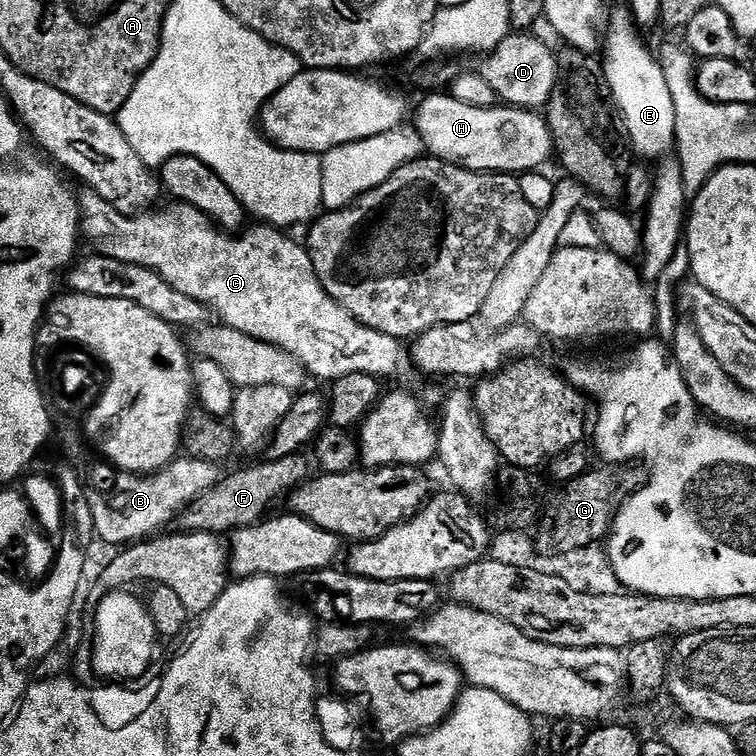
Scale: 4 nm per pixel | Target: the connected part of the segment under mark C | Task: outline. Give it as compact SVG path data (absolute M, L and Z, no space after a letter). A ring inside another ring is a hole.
M95 194L89 197L88 201L85 199L80 205L82 232L87 239L88 236L92 239L96 247L93 249L99 255L154 270L166 278L174 290L182 290L182 294L202 302L208 307L209 313L216 315L217 312L220 315L217 316L219 323L234 330L242 330L242 334L250 334L250 338L258 338L294 354L294 358L302 362L309 377L317 376L320 380L335 382L346 374L365 372L377 378L385 378L399 370L401 341L360 324L341 304L334 302L334 298L326 294L314 270L314 262L310 262L307 247L301 241L299 244L291 240L287 231L260 222L255 225L257 228L245 227L239 234L233 234L221 230L212 217L194 206L179 202L169 203L169 208L161 212L145 210L135 216L123 216L102 197Z

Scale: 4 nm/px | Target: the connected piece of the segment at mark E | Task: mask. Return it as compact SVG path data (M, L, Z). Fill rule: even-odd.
M627 11L616 12L613 16L611 13L606 24L606 35L602 40L602 67L616 107L620 109L620 117L624 119L631 151L637 157L640 155L645 161L653 162L659 156L671 153L676 147L674 98L670 98L670 86L659 59L648 53L639 34L641 35Z

